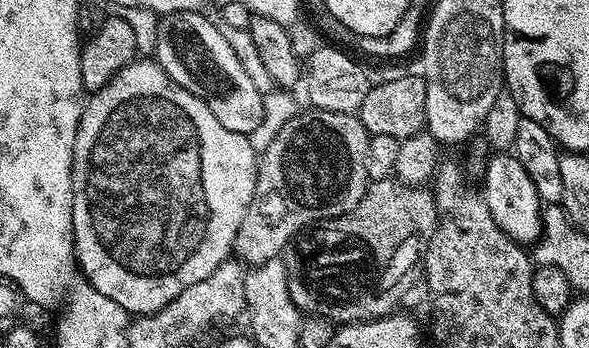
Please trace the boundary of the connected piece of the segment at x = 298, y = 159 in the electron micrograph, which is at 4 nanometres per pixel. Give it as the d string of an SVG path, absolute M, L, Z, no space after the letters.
M310 107L289 119L288 123L280 128L268 149L260 154L259 183L254 189L254 197L238 228L233 252L239 253L237 256L247 266L263 265L266 261L275 260L279 256L278 252L290 240L291 244L296 235L301 234L307 227L331 217L338 217L352 207L356 207L356 203L360 203L360 199L366 194L368 184L366 175L367 140L366 129L362 126L361 120L352 113L324 111Z

